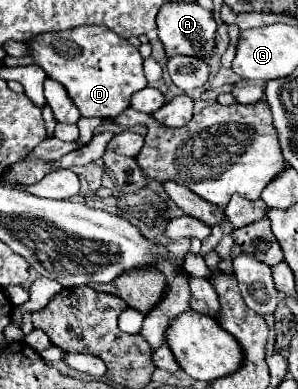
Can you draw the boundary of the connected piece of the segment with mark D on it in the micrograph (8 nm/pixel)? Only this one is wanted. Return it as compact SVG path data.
M104 25L74 27L60 33L40 35L28 43L32 59L48 77L62 83L84 117L118 117L130 107L132 93L148 85L142 71L142 55L124 37Z

